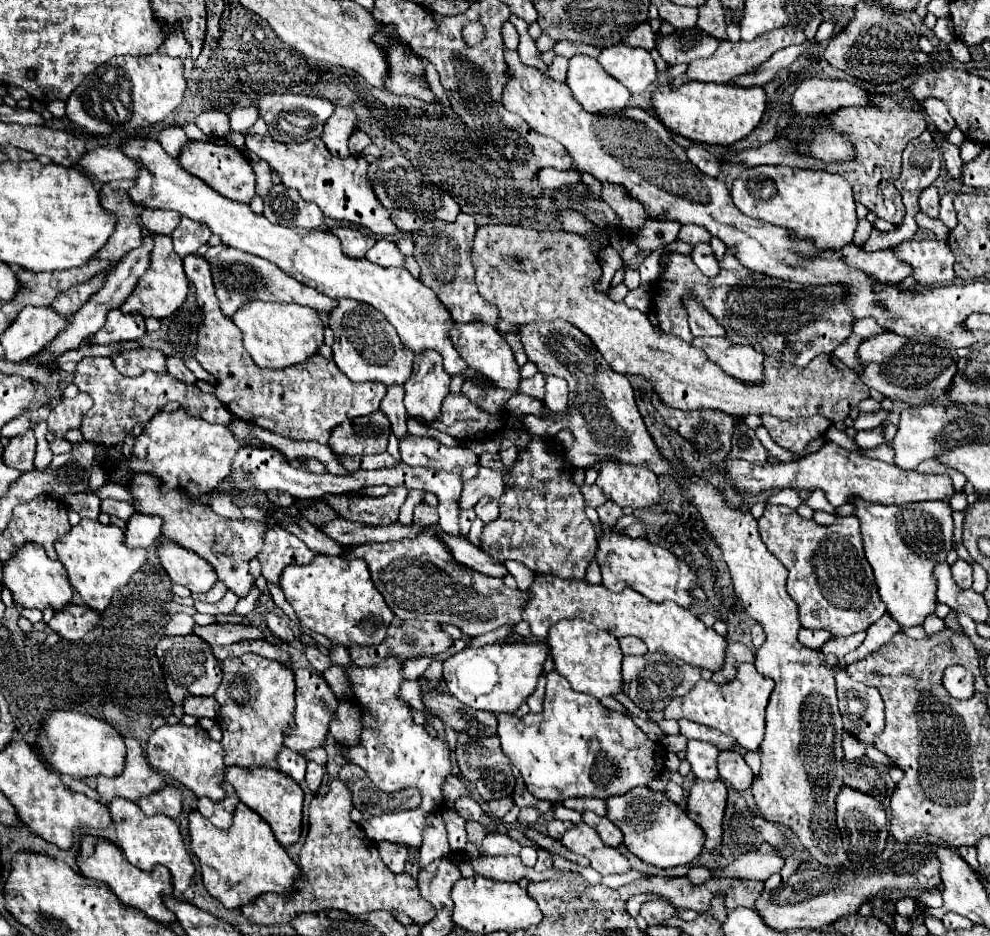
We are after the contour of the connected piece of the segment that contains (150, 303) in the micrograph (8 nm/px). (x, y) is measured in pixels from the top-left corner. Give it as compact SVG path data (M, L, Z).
M153 235L155 239L155 249L151 253L151 267L149 271L141 277L141 281L137 283L133 295L129 295L129 299L121 305L123 313L139 313L143 317L169 317L171 313L175 313L187 297L189 291L189 279L185 279L185 271L183 271L183 259L173 251L173 241L169 235Z

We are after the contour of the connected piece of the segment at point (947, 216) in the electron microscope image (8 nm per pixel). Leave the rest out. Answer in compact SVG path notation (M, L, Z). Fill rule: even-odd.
M945 193L945 195L941 197L941 213L939 213L939 219L941 219L949 229L955 229L955 225L957 225L955 209L953 209L953 197L955 197L955 193Z

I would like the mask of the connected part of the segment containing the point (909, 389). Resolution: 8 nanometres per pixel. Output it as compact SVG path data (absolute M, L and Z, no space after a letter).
M883 333L865 339L857 349L857 357L863 367L863 373L859 375L861 381L869 389L883 393L891 401L901 401L907 407L935 403L935 399L949 389L959 359L955 347L951 347L945 341L925 335L909 339L897 333Z

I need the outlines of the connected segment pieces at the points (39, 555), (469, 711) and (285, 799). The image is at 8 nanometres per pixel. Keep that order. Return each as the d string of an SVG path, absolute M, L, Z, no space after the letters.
M25 545L21 551L9 559L9 563L3 563L3 585L11 589L15 605L25 607L25 609L53 609L53 611L63 611L67 605L71 605L73 599L73 585L69 581L67 569L59 561L51 561L47 553L39 545Z
M429 691L423 695L423 705L457 733L467 733L473 739L491 737L497 733L497 717L493 713L465 707L451 695Z
M227 767L225 781L235 787L241 803L257 811L271 825L275 839L283 847L289 847L299 841L303 827L303 789L293 779L289 779L277 769L267 767L253 767L253 771L245 771L241 767Z

